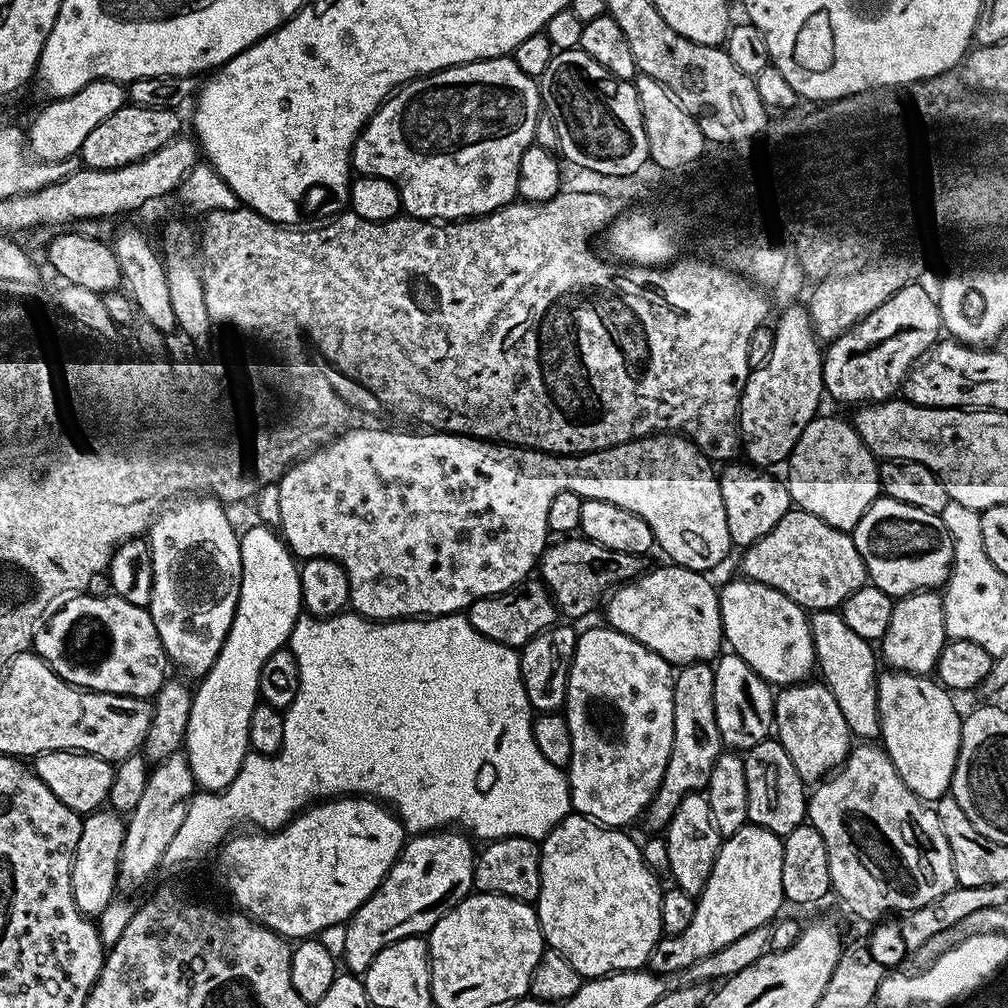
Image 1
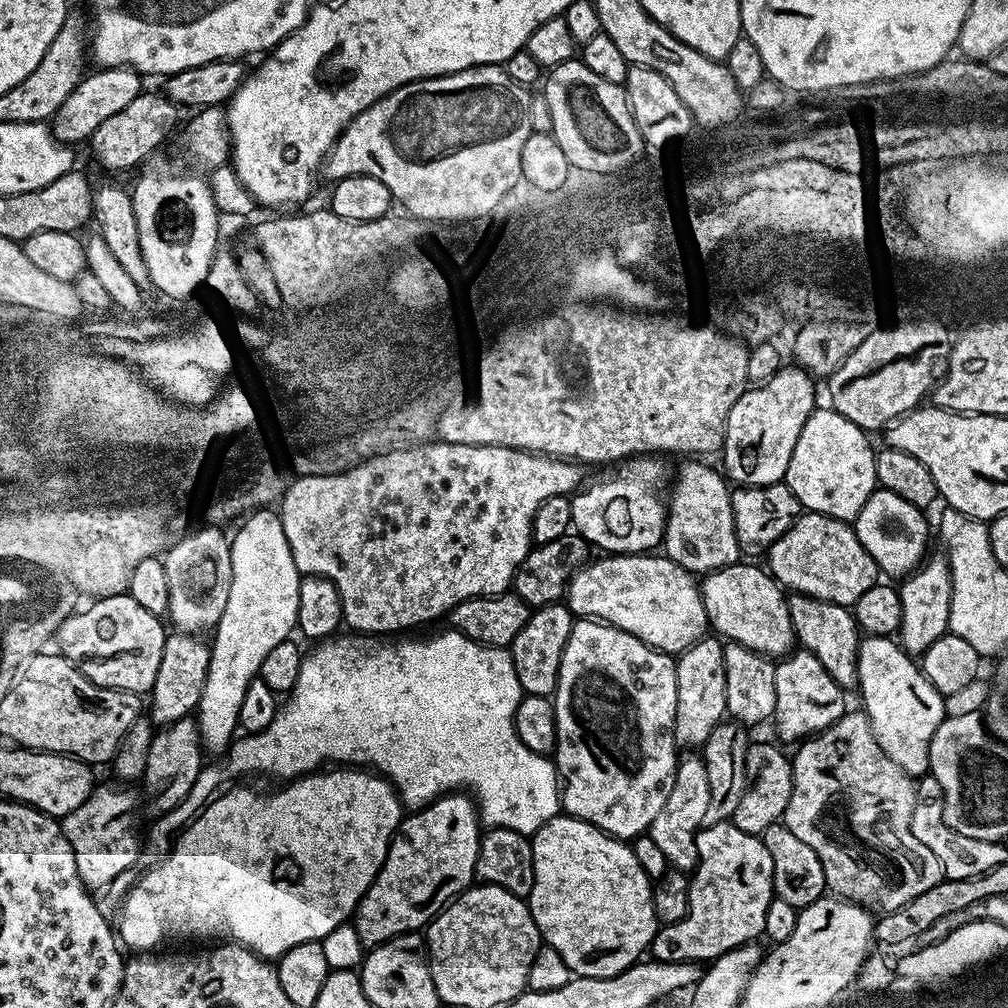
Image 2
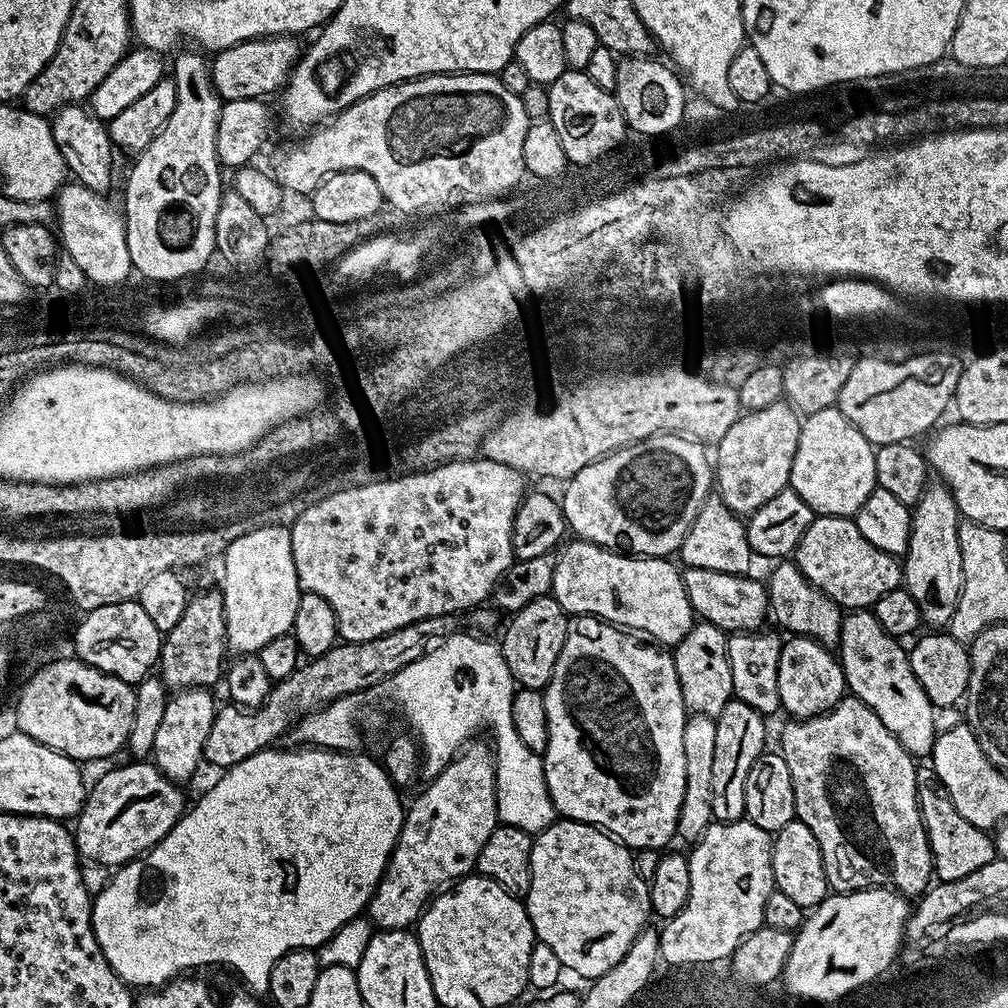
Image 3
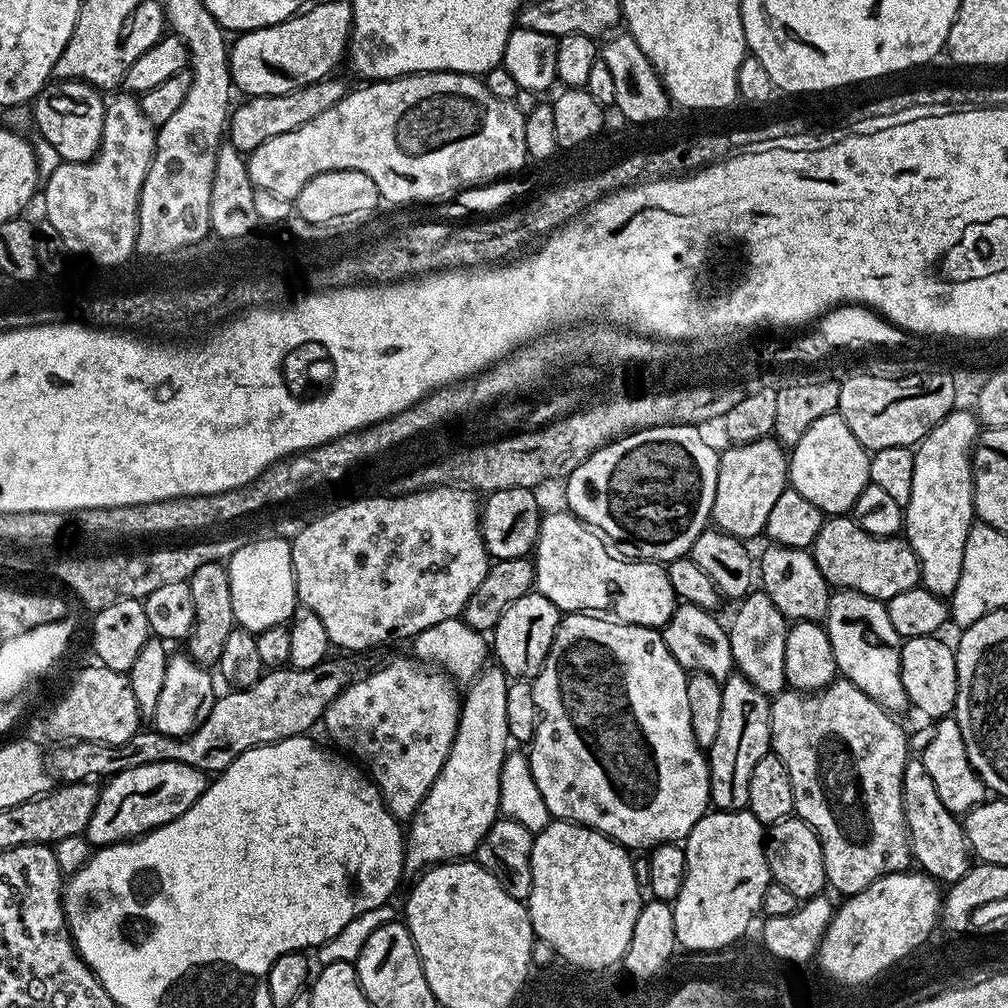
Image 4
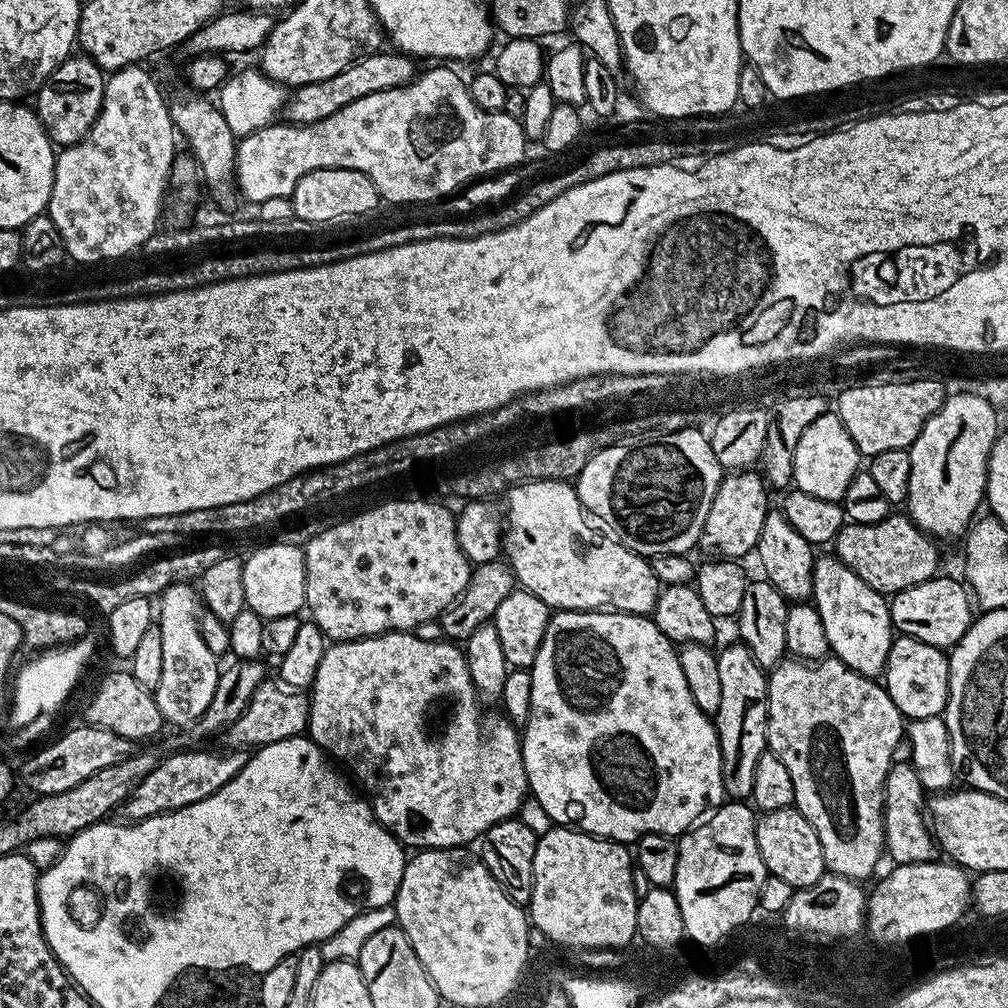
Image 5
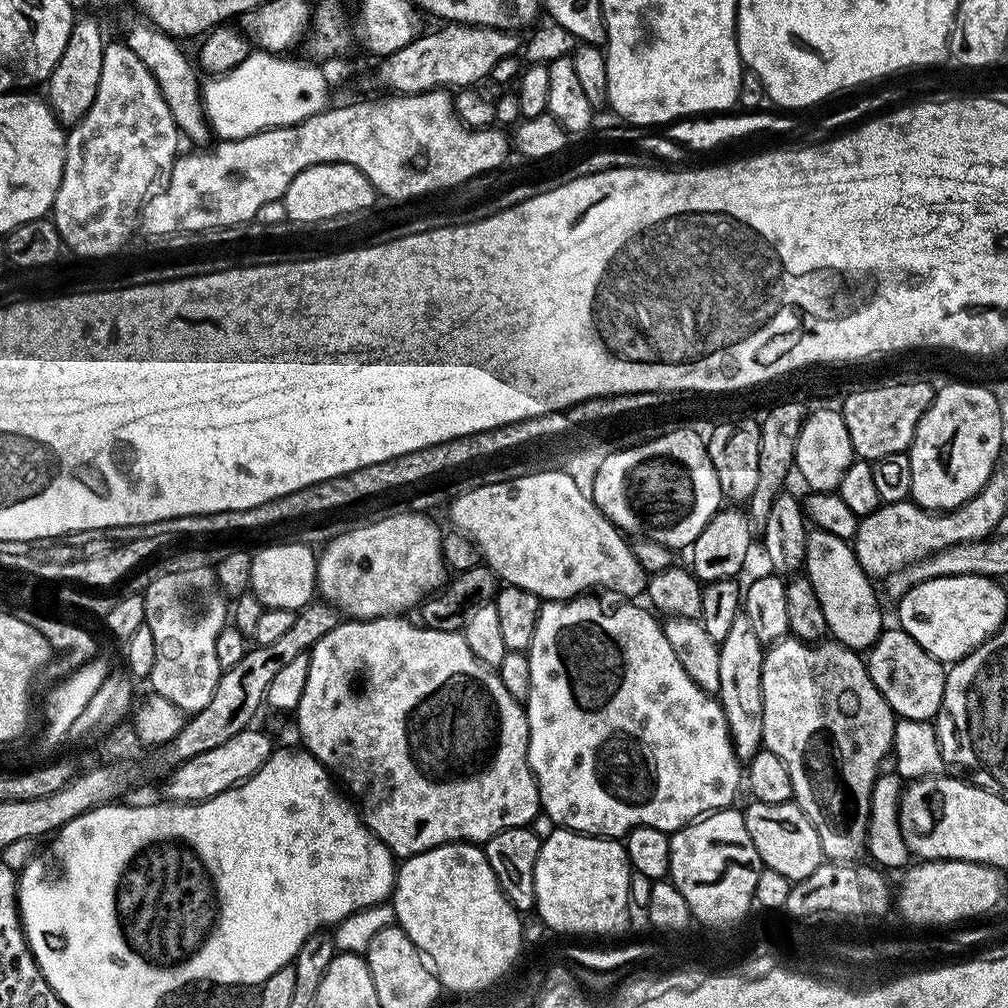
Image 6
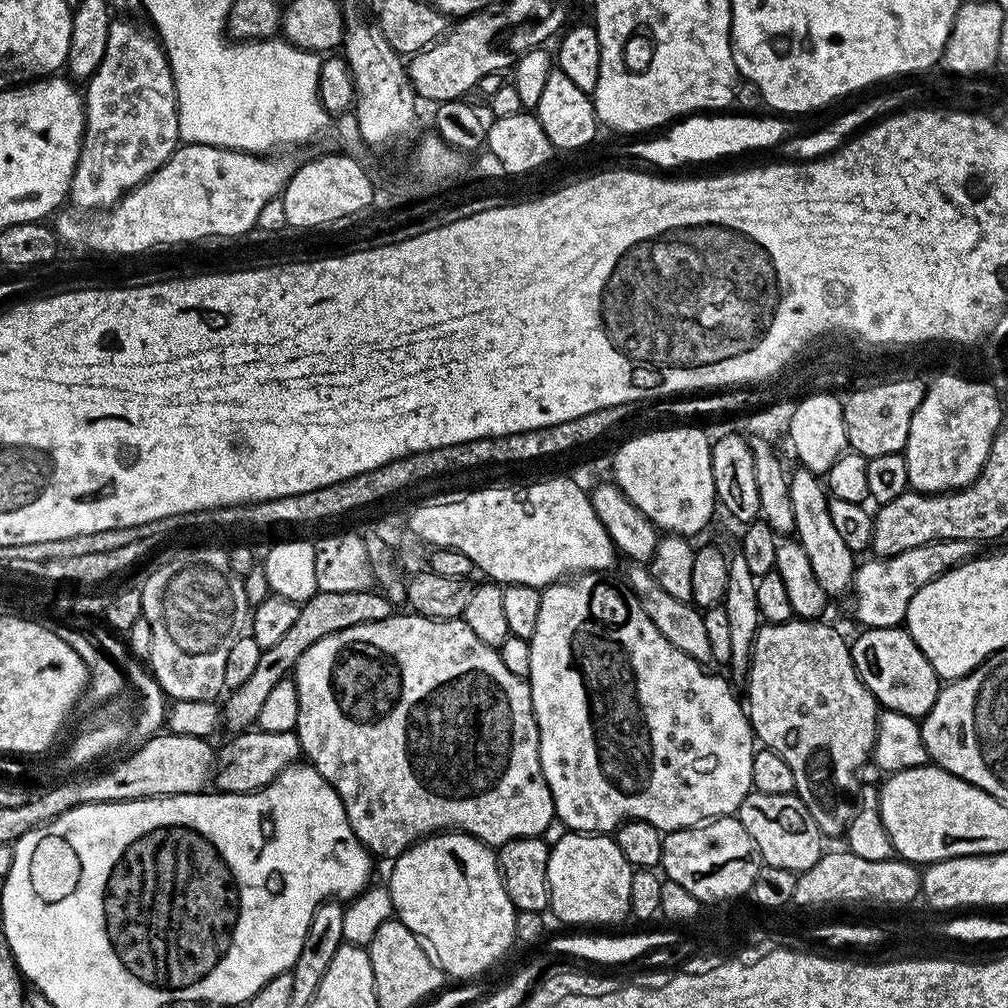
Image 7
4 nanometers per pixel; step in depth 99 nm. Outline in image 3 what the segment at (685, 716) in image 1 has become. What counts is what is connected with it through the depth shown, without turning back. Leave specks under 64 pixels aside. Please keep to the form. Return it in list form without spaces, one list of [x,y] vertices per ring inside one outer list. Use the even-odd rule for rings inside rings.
[[[693,623],[686,638],[674,645],[672,661],[678,674],[685,709],[692,714],[713,718],[720,716],[734,698],[728,661],[728,636],[724,631],[713,624]]]

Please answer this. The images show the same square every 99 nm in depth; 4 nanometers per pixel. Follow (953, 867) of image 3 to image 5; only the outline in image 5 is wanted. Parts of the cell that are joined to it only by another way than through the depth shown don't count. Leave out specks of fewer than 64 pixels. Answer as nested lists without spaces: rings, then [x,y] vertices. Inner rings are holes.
[[[898,762],[886,774],[884,783],[884,846],[893,865],[930,864],[937,859],[938,845],[926,823],[926,789],[911,762]]]

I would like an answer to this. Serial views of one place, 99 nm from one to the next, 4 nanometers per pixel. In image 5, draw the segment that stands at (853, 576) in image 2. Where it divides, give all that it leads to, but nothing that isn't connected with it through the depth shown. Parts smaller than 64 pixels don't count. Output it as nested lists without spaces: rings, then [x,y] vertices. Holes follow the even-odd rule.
[[[890,514],[882,522],[873,524],[845,523],[834,541],[834,555],[847,568],[854,570],[866,586],[876,592],[895,594],[910,586],[918,586],[922,582],[937,575],[940,564],[940,552],[937,541],[918,527],[907,514]]]

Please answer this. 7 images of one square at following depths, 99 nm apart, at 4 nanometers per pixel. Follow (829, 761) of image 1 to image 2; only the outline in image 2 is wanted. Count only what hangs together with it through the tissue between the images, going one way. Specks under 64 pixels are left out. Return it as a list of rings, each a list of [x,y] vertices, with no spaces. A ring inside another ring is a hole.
[[[803,650],[793,651],[776,664],[774,694],[776,695],[774,723],[784,736],[812,738],[839,722],[846,712],[844,689],[838,686],[838,682],[834,682],[834,678],[830,678],[830,674],[826,674],[826,666],[822,666],[822,662],[814,658],[814,654]]]

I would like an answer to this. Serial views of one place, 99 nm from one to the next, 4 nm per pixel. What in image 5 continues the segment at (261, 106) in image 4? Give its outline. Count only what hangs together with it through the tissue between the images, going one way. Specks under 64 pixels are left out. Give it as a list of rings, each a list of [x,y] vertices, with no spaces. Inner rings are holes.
[[[395,50],[371,52],[356,60],[346,70],[334,74],[334,78],[322,78],[322,82],[302,84],[295,89],[296,96],[287,101],[282,109],[282,116],[289,124],[313,124],[322,122],[322,118],[330,118],[330,114],[338,114],[342,106],[350,106],[350,102],[358,102],[358,98],[366,98],[366,94],[378,94],[378,90],[394,90],[406,86],[418,75],[417,61],[413,57]]]

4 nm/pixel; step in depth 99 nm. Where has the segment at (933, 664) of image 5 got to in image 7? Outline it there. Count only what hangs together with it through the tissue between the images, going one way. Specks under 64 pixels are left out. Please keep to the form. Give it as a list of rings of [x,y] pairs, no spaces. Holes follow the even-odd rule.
[[[907,627],[864,628],[861,636],[851,641],[852,661],[856,673],[876,696],[877,705],[890,712],[923,718],[934,706],[942,687],[940,675],[930,666],[926,654],[918,650]]]

